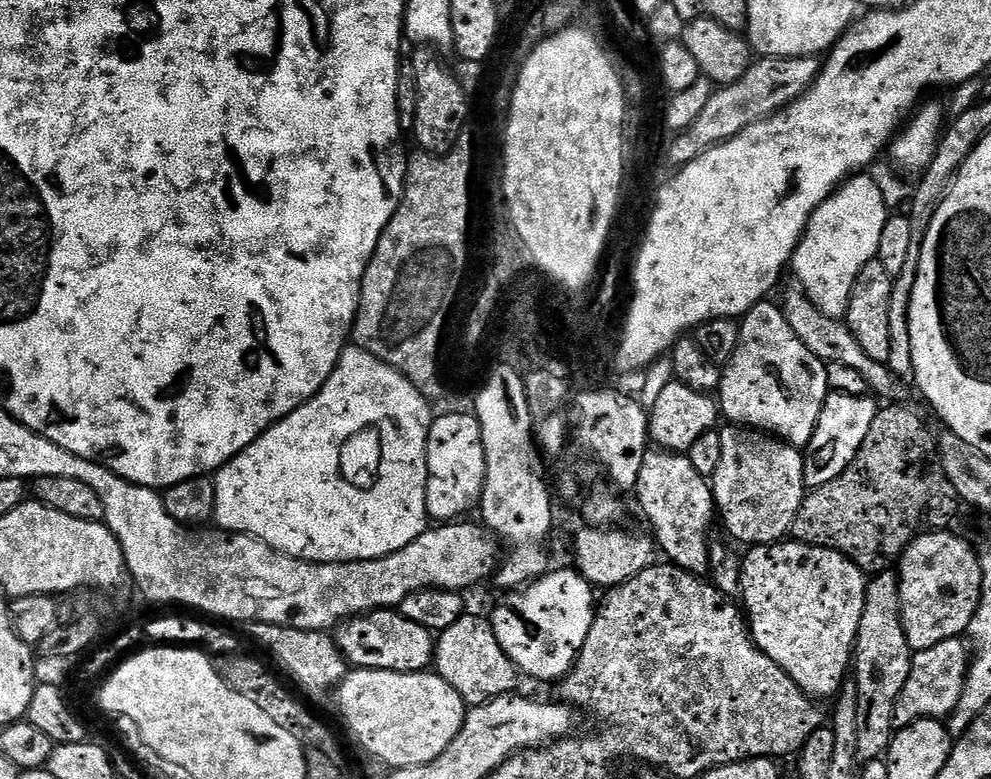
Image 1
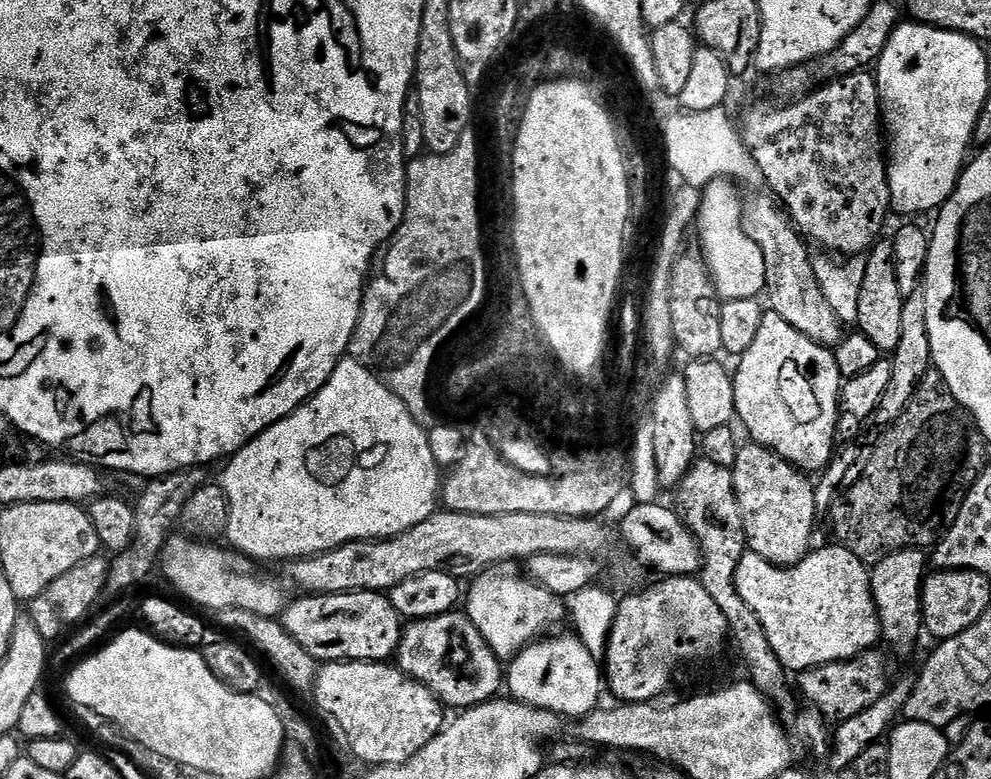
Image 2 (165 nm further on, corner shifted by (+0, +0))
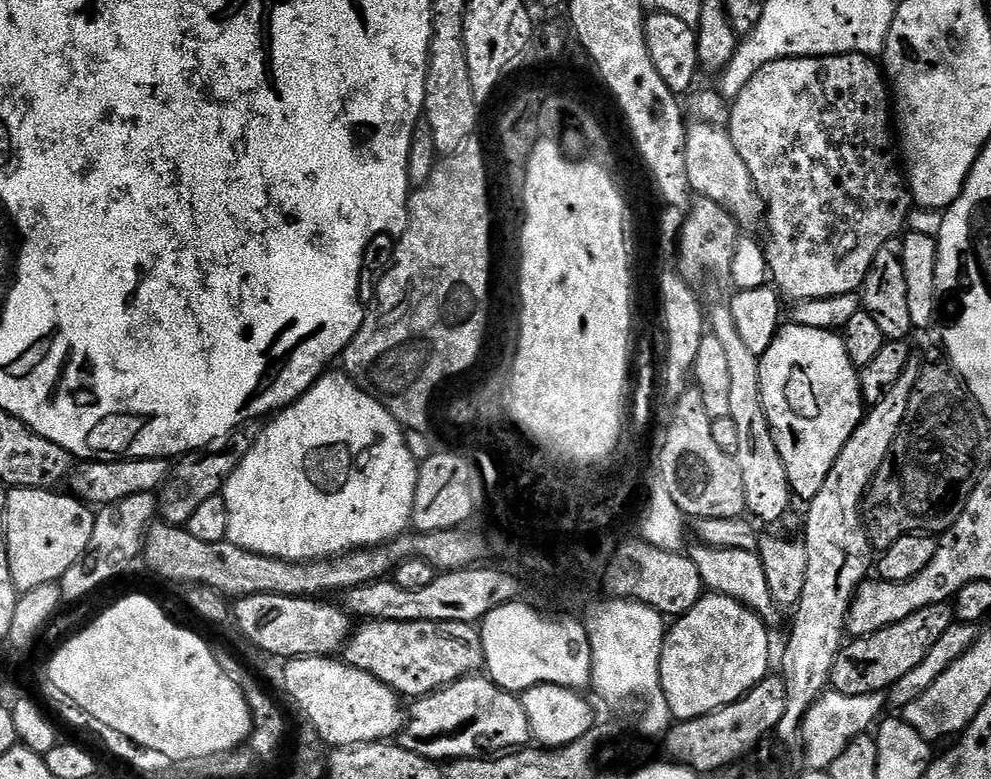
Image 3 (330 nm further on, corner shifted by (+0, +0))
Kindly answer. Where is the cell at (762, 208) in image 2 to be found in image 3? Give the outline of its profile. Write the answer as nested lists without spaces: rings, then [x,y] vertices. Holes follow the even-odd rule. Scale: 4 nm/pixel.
[[[693,122],[687,125],[688,141],[684,147],[686,154],[686,174],[690,186],[697,197],[705,196],[718,206],[725,208],[740,225],[741,229],[756,228],[765,223],[766,205],[764,197],[756,188],[754,178],[742,158],[738,154],[738,146],[728,137],[723,127],[713,124]]]

